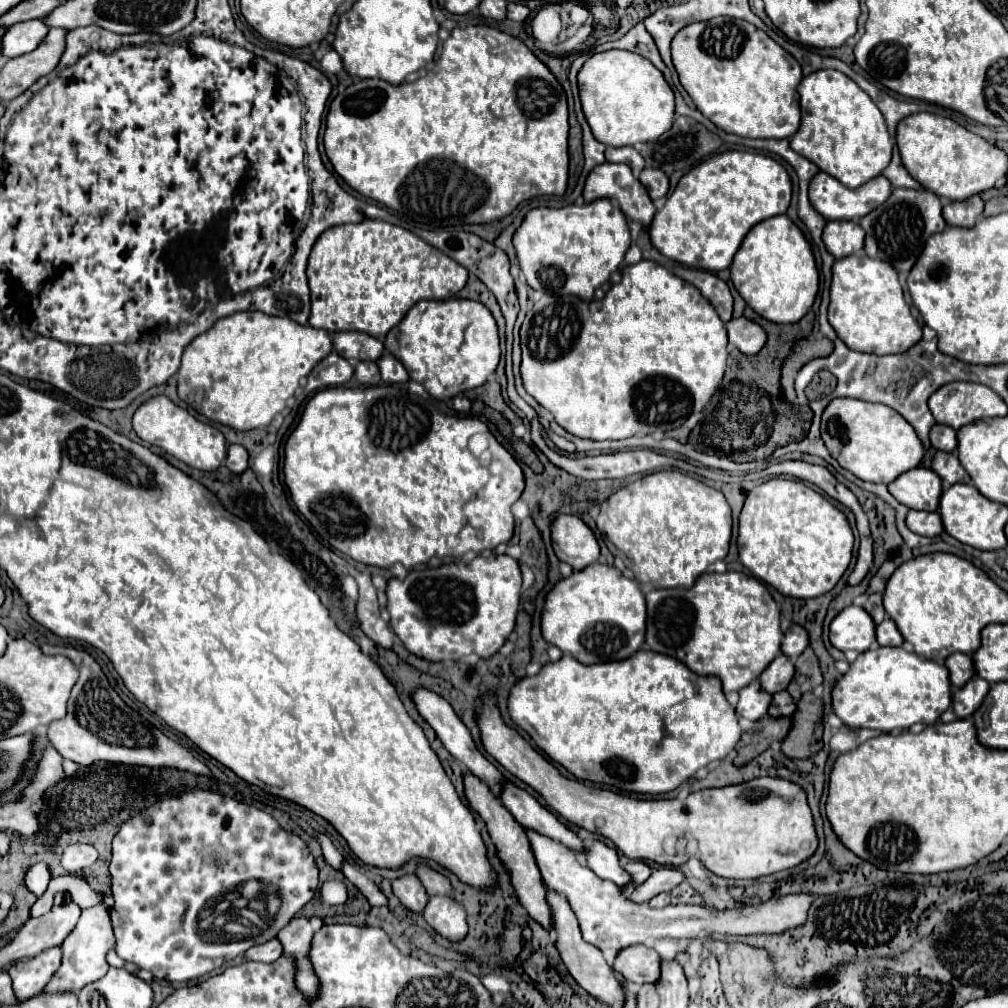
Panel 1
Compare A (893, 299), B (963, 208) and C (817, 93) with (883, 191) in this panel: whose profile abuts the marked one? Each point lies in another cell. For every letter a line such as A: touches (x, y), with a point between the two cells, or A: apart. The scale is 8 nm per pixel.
A: apart
B: apart
C: touches (844, 184)

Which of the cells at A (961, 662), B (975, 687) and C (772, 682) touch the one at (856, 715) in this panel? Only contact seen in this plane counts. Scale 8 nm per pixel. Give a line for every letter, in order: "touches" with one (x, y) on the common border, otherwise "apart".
A: touches (949, 674)
B: touches (951, 697)
C: apart

